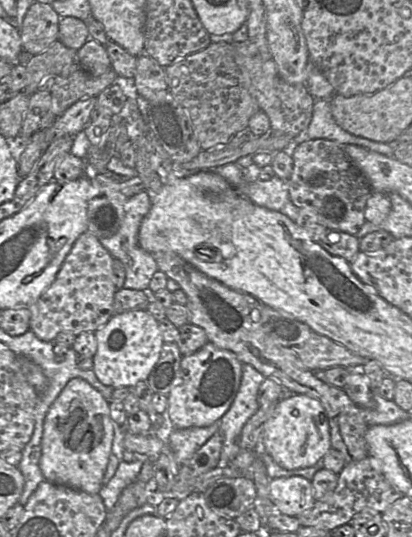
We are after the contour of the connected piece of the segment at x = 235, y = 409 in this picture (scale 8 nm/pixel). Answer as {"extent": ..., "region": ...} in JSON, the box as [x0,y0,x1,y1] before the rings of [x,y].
{"extent":[217,364,265,467],"region":[[[243,364],[238,392],[228,411],[219,420],[223,447],[217,467],[228,466],[241,451],[239,437],[248,419],[259,409],[257,394],[265,379],[254,367]]]}

